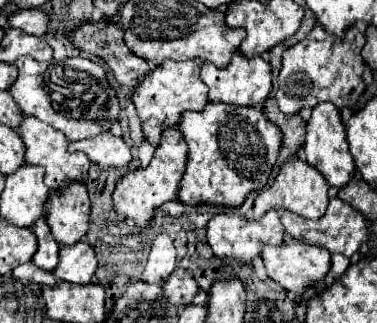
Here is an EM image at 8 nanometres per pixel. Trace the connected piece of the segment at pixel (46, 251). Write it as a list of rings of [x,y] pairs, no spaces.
[[[39,220],[37,224],[33,224],[33,232],[37,236],[37,252],[33,254],[33,262],[39,268],[45,270],[53,270],[57,266],[57,254],[59,254],[59,244],[53,240],[51,230],[47,226],[45,220]]]

